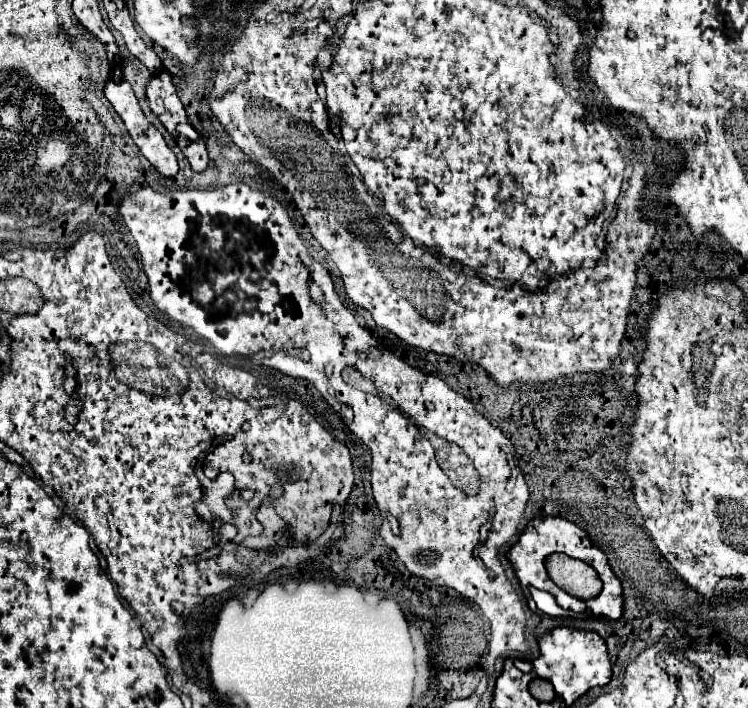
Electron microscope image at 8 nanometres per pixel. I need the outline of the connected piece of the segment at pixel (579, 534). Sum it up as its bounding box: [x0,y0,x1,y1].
[506,516,622,610]

